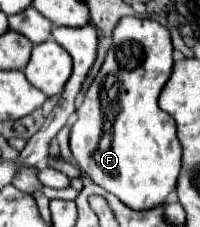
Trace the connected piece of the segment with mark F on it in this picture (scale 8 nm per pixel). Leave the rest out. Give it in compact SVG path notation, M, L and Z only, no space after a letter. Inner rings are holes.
M123 17L113 31L113 49L91 83L81 107L77 109L77 123L71 127L69 147L75 163L89 175L93 183L107 193L119 197L135 211L147 211L165 205L171 191L177 187L181 169L181 143L175 131L175 119L159 109L157 97L173 71L173 45L169 31L153 19Z

